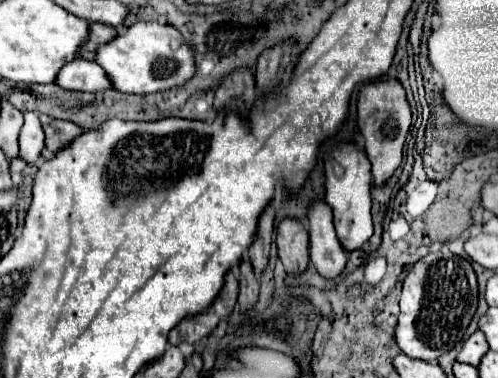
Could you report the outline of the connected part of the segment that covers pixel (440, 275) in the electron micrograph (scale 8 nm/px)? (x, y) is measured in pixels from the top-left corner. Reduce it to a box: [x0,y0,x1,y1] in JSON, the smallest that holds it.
[396,247,478,361]

